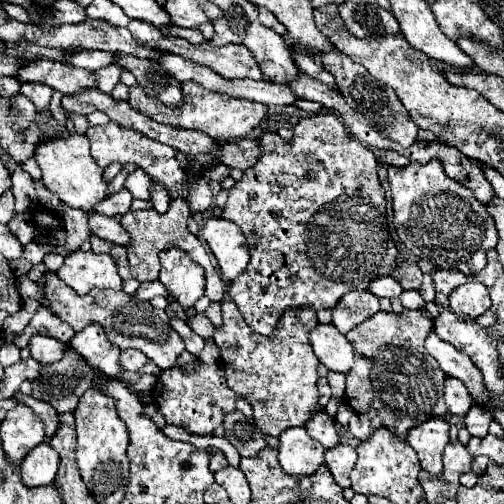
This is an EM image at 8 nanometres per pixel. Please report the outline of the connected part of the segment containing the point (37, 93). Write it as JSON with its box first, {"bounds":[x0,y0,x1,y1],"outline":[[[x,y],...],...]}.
{"bounds":[21,82,53,112],"outline":[[[25,82],[25,84],[21,84],[21,94],[27,96],[35,104],[35,108],[39,112],[43,112],[51,102],[53,88],[45,86],[45,84],[29,84],[29,82]]]}

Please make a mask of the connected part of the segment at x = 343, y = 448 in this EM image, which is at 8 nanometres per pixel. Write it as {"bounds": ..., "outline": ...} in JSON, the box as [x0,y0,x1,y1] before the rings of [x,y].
{"bounds":[325,444,357,488],"outline":[[[337,444],[335,448],[325,450],[325,464],[329,466],[335,482],[341,488],[349,486],[349,474],[355,468],[355,462],[357,462],[357,452],[347,444]]]}

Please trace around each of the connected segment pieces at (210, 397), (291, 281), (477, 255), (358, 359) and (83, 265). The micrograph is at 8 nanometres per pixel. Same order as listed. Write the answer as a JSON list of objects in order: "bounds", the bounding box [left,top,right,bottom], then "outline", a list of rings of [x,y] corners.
[{"bounds":[151,364,241,436],"outline":[[[187,364],[187,366],[173,366],[165,370],[151,392],[155,404],[163,412],[167,424],[175,424],[185,428],[185,432],[193,432],[199,436],[213,434],[213,430],[223,422],[229,412],[235,412],[235,402],[241,398],[237,396],[225,382],[225,372],[221,366],[205,366],[205,364]]]},{"bounds":[221,114,399,336],"outline":[[[315,114],[315,116],[301,118],[293,130],[294,136],[289,142],[283,140],[277,132],[267,132],[261,138],[261,148],[263,148],[261,160],[253,168],[249,168],[243,174],[243,178],[239,182],[235,182],[235,186],[229,190],[229,200],[227,200],[227,204],[223,208],[223,214],[221,214],[221,218],[231,220],[231,222],[235,222],[241,228],[241,232],[247,238],[249,250],[251,250],[251,262],[245,268],[245,272],[239,274],[231,282],[229,296],[237,304],[237,308],[243,314],[245,322],[249,324],[249,328],[253,332],[257,332],[257,334],[263,334],[263,336],[269,336],[275,330],[281,314],[287,308],[313,308],[313,310],[333,308],[343,294],[347,294],[351,290],[367,290],[369,284],[373,280],[377,280],[377,276],[389,276],[389,274],[393,274],[393,270],[397,268],[397,260],[399,260],[399,250],[397,250],[397,246],[395,246],[395,242],[393,242],[393,238],[389,234],[389,226],[387,226],[385,192],[383,192],[379,176],[377,176],[379,164],[377,164],[375,154],[371,150],[367,150],[357,138],[353,138],[349,134],[349,130],[341,124],[341,120],[335,114]]]},{"bounds":[389,160,497,276],"outline":[[[431,160],[429,164],[411,162],[405,168],[389,166],[389,188],[395,210],[395,230],[399,234],[399,240],[411,250],[411,254],[415,254],[417,258],[425,258],[443,270],[457,268],[465,276],[473,276],[485,266],[485,252],[497,246],[497,228],[493,224],[493,218],[489,216],[487,206],[481,204],[473,196],[473,192],[469,192],[469,188],[461,188],[461,184],[445,176],[441,160]]]},{"bounds":[345,310,447,440],"outline":[[[381,310],[365,320],[365,324],[347,332],[347,340],[355,352],[355,364],[345,374],[345,400],[359,414],[375,410],[383,426],[401,440],[407,440],[413,426],[433,416],[447,416],[447,404],[443,400],[445,374],[437,360],[425,352],[425,336],[429,336],[429,330],[433,330],[433,320],[425,310],[403,310],[403,314]]]},{"bounds":[57,250,123,296],"outline":[[[75,250],[65,258],[57,276],[81,296],[93,288],[123,288],[117,264],[109,254]]]}]

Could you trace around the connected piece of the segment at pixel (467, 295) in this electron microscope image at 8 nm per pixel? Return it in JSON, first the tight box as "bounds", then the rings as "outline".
{"bounds":[449,280,491,320],"outline":[[[471,280],[451,292],[449,306],[457,314],[457,318],[475,320],[475,316],[481,316],[491,306],[491,300],[487,288]]]}

